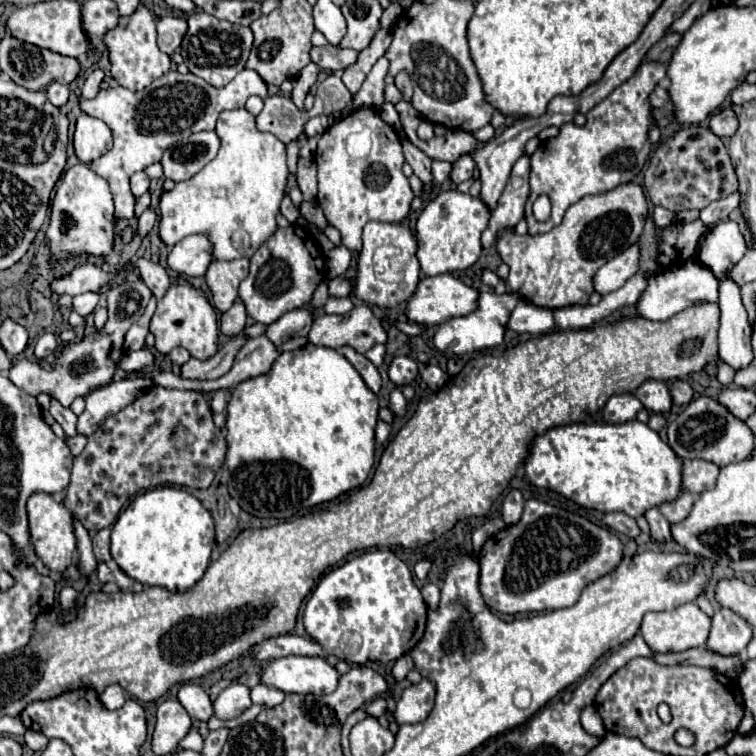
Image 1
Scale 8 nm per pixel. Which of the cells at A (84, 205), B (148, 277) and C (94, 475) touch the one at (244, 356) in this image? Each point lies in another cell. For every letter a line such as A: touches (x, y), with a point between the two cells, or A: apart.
A: apart
B: apart
C: touches (182, 389)

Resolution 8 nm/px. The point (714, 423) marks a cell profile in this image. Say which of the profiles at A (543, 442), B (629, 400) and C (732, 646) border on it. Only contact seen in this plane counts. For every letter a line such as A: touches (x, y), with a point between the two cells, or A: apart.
A: touches (673, 449)
B: apart
C: apart

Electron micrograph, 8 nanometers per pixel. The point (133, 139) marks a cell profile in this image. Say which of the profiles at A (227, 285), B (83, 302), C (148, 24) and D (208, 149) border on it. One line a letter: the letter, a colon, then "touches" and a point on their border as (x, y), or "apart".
A: apart
B: apart
C: touches (147, 85)
D: touches (183, 138)

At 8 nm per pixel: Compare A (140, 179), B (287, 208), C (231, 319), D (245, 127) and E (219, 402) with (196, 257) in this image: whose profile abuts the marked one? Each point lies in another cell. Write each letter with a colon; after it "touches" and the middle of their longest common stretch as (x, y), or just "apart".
A: apart
B: apart
C: apart
D: touches (197, 234)
E: apart

